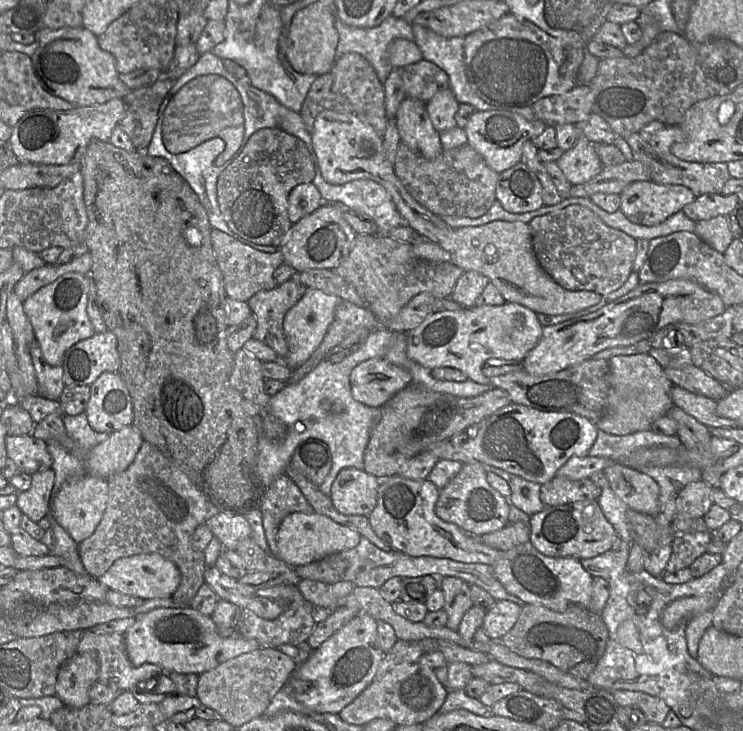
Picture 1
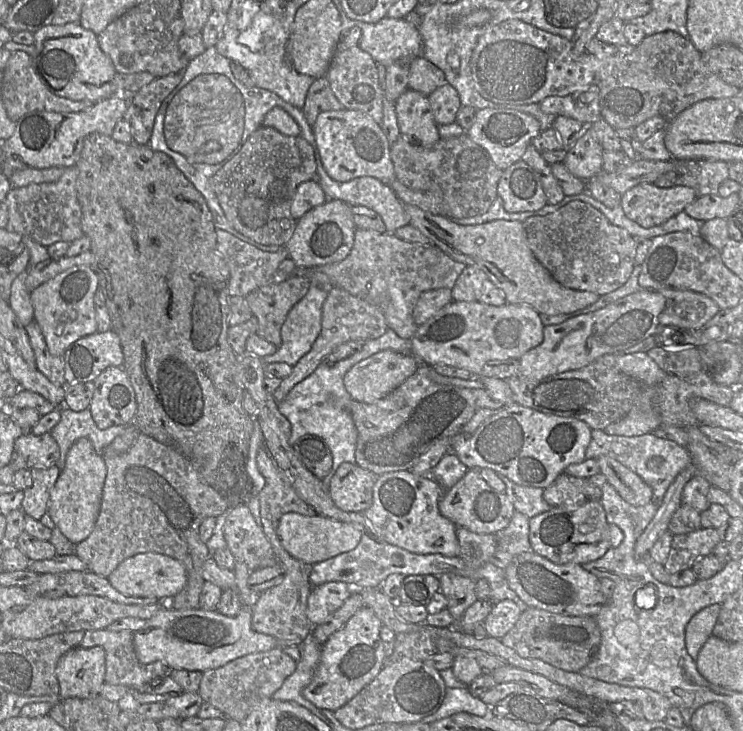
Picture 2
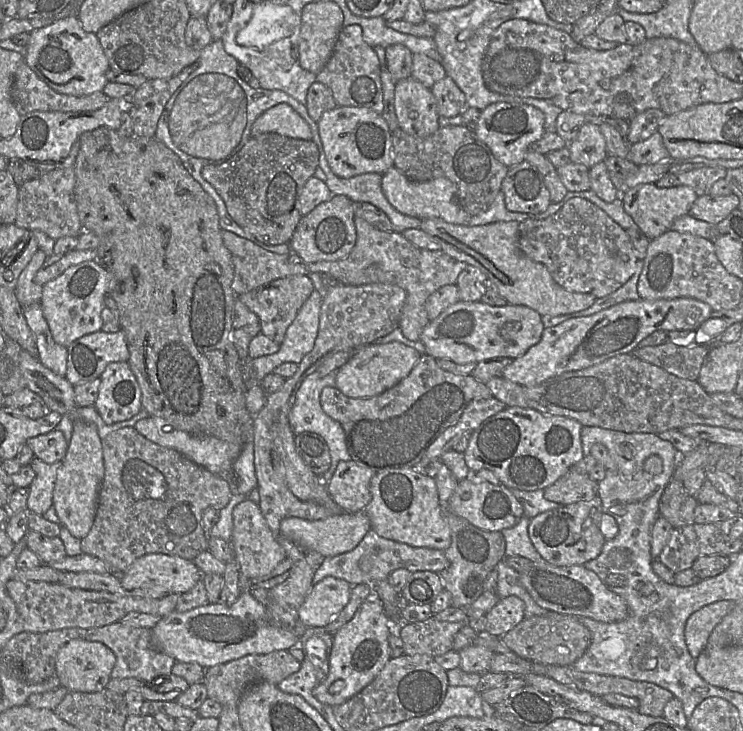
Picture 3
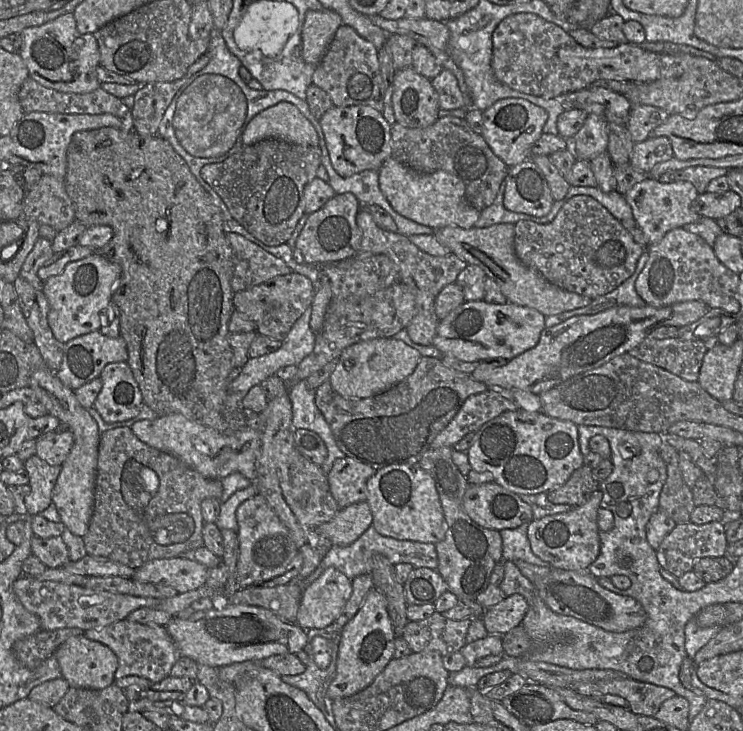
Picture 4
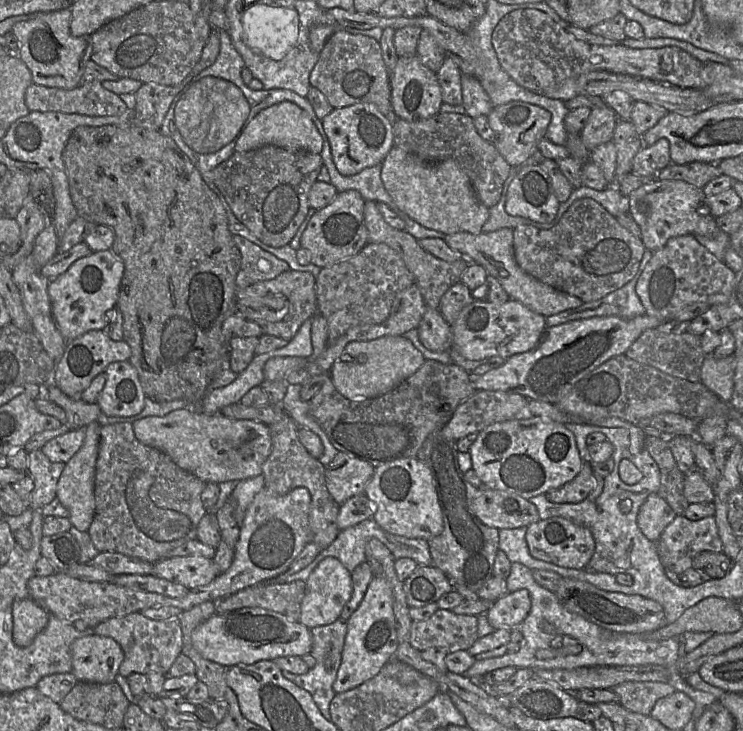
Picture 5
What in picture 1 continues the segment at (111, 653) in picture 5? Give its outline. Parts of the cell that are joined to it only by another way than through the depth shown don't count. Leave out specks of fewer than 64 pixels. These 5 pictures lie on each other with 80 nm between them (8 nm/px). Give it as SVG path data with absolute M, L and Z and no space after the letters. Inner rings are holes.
M95 652L76 653L60 668L55 695L65 706L80 708L89 704L89 689L97 682L98 671Z

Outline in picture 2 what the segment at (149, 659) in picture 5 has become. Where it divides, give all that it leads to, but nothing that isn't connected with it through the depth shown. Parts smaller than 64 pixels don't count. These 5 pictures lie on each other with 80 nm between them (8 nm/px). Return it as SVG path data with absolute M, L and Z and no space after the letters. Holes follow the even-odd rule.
M108 629L88 630L84 633L80 642L80 647L91 648L100 646L105 651L105 683L113 685L124 685L130 690L142 689L144 686L150 686L152 682L160 680L169 673L169 668L160 661L148 664L141 663L135 653L133 644L133 633L130 630L110 631Z

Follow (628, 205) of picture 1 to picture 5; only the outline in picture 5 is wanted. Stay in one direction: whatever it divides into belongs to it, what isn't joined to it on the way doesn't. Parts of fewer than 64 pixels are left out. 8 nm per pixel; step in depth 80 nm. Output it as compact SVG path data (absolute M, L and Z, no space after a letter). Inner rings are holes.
M659 180L637 188L628 195L629 212L641 230L641 239L647 250L655 252L670 238L681 235L713 236L720 229L715 217L702 215L698 207L704 199L701 189L681 180Z

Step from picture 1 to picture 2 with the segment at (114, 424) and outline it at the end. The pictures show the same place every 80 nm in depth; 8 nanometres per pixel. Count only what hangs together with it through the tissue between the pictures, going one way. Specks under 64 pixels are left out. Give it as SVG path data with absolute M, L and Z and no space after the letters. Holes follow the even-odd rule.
M122 366L108 367L93 381L94 391L88 409L96 426L106 429L112 426L133 424L137 403L132 384Z

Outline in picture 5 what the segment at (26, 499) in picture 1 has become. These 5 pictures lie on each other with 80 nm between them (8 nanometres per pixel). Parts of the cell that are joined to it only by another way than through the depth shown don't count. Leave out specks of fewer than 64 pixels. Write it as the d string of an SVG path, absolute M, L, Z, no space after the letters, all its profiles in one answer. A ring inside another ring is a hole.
M41 450L27 453L27 462L26 472L34 483L29 508L40 510L56 497L58 480L65 464L51 462Z

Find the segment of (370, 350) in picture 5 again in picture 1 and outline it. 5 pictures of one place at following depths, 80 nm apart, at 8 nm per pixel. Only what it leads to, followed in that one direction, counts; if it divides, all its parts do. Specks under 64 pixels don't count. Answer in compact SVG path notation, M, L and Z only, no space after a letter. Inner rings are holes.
M385 358L363 361L350 374L354 399L369 407L383 406L411 383L408 370L389 363Z

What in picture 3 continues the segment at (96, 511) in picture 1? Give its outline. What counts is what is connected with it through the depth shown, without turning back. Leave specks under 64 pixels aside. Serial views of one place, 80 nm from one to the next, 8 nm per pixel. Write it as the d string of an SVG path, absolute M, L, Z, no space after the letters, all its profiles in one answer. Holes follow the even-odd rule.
M74 420L68 449L58 469L52 505L60 519L60 524L76 538L84 538L94 523L103 477L102 439L96 427L81 420Z

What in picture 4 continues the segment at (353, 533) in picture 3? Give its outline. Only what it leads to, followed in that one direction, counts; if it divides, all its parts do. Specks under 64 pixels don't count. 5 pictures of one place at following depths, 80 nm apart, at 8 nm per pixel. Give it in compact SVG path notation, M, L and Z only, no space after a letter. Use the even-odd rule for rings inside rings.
M362 501L341 508L332 520L318 527L318 533L328 538L333 545L348 546L355 542L372 525L372 521L373 516L370 506L367 501Z

